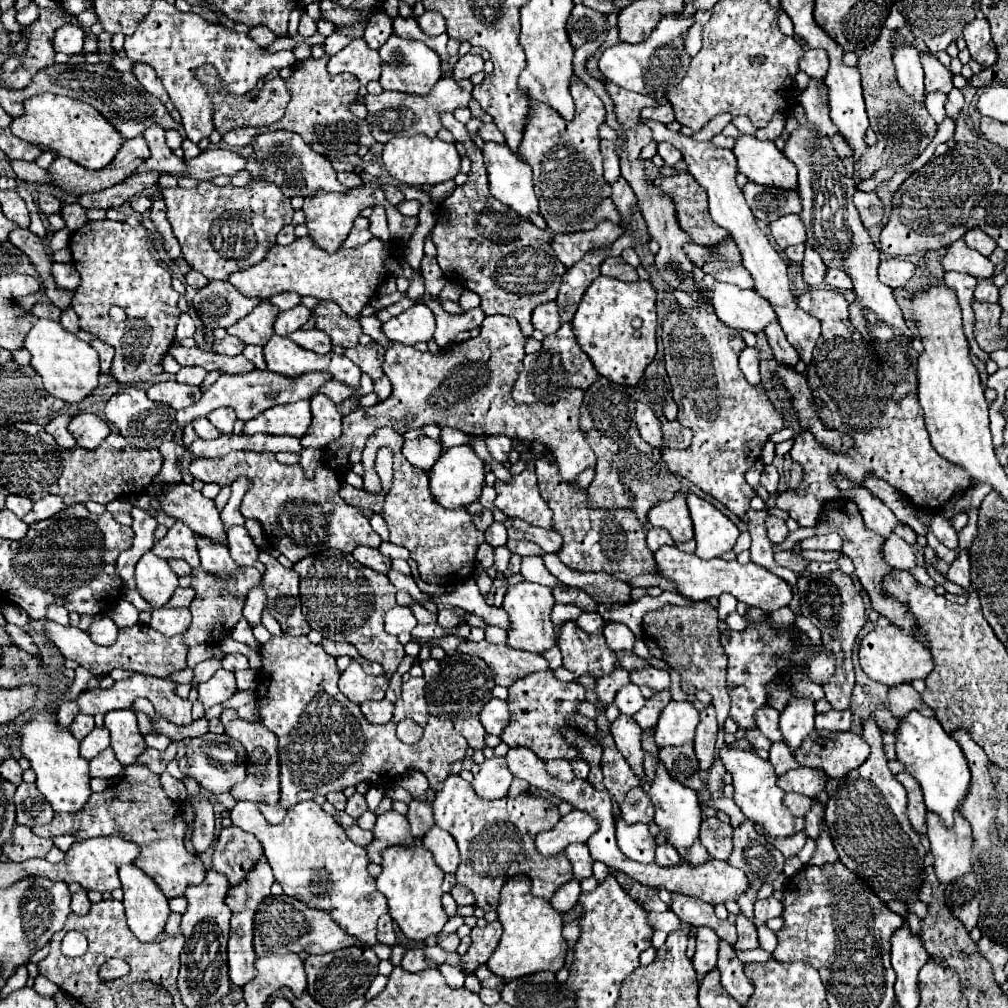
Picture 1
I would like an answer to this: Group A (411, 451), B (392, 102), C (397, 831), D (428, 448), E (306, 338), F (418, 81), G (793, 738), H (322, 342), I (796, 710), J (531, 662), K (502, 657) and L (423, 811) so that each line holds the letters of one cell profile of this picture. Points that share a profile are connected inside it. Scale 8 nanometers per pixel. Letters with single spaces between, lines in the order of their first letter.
A D
B
C
E H
F
G I
J K
L

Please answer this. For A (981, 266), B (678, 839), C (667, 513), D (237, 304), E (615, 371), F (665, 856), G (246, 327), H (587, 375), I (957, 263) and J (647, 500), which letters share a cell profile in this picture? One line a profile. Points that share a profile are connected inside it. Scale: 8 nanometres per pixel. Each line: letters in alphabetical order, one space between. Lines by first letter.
A I
B
C
D
E
F
G
H
J

